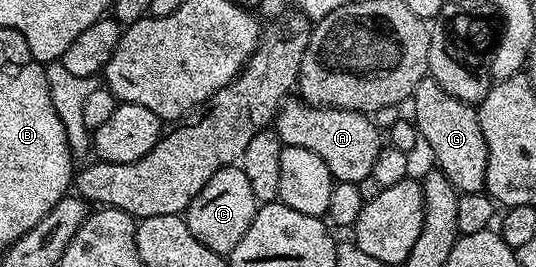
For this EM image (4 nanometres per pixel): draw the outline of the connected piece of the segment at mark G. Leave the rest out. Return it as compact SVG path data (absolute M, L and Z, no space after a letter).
M431 77L418 81L412 91L410 106L423 146L432 150L432 155L436 158L435 166L452 182L457 192L484 191L488 150L486 137L482 137L477 108L473 104L458 101L458 97L450 97L450 93L446 93L446 89L442 89L442 85L438 85L438 81Z

